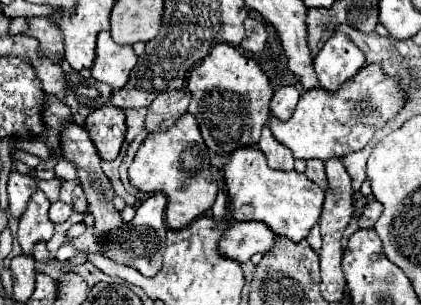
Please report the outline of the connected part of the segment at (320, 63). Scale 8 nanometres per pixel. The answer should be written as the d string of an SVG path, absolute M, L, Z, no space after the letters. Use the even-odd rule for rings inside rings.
M335 32L325 44L323 50L313 60L317 72L319 88L327 92L339 90L347 80L351 80L359 68L363 68L363 52L345 36Z

